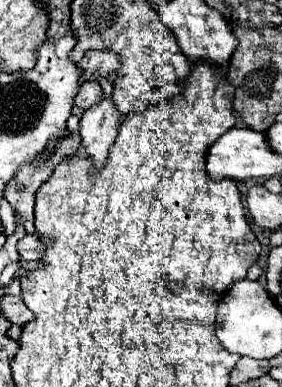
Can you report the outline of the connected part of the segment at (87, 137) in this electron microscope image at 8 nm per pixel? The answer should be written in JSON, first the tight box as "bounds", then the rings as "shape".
{"bounds":[80,96,122,170],"shape":[[[112,96],[100,98],[98,104],[84,112],[80,120],[82,150],[92,158],[94,170],[100,170],[104,166],[108,150],[116,142],[120,120],[122,114],[118,112]]]}

